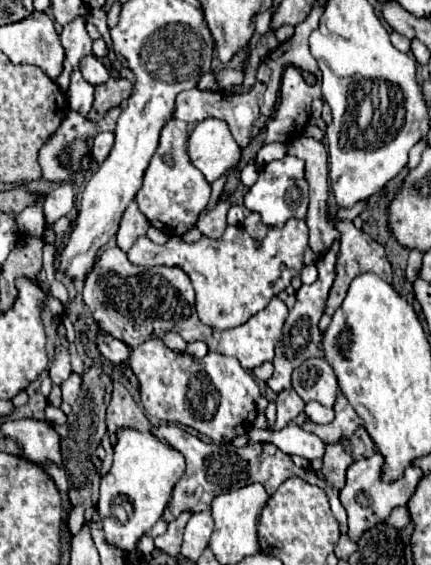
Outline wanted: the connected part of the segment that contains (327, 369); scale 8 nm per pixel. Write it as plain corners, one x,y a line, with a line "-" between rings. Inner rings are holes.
307,358
293,372
293,390
305,400
317,400
323,406
333,406
337,396
337,376
325,358

